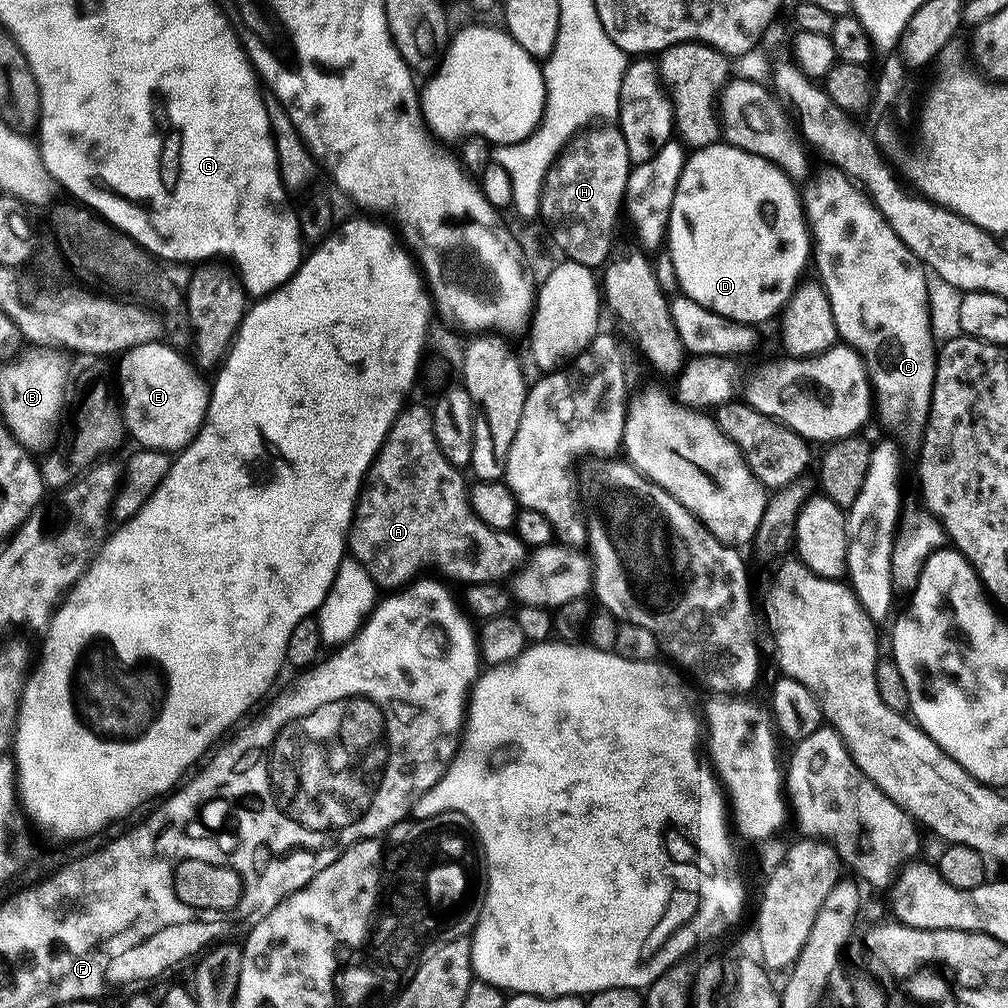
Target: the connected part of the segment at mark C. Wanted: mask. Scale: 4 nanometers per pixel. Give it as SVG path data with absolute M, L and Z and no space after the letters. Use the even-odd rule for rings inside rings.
M828 171L832 172L816 181L813 179L807 185L809 188L803 189L802 203L814 245L814 268L816 264L819 283L824 285L830 310L834 314L836 335L863 357L874 387L878 416L896 424L899 420L907 421L916 408L922 416L927 415L936 377L936 355L934 344L932 348L932 316L928 313L929 277L926 269L906 246L906 242L902 242L902 238L890 230L886 218L882 218L879 210L872 205L867 193L843 172Z

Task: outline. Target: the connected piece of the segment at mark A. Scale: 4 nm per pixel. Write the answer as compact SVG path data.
M427 403L411 404L401 408L396 415L396 421L364 478L364 487L360 489L352 515L352 527L348 530L346 548L351 559L359 562L380 590L399 590L412 583L419 573L416 571L424 563L434 564L443 577L449 581L461 580L464 586L507 581L524 567L529 549L516 537L515 531L495 532L474 514L468 501L469 485L464 484L465 473L442 454L438 438L434 438L431 407Z

